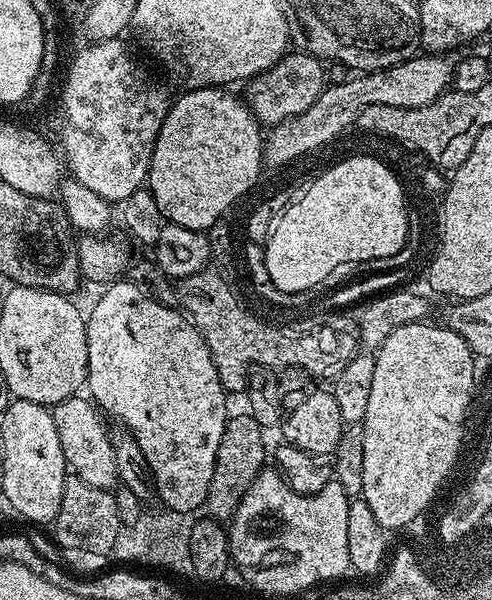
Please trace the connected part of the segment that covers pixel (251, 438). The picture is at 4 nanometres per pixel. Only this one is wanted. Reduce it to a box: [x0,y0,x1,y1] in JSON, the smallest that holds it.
[206,413,266,521]

